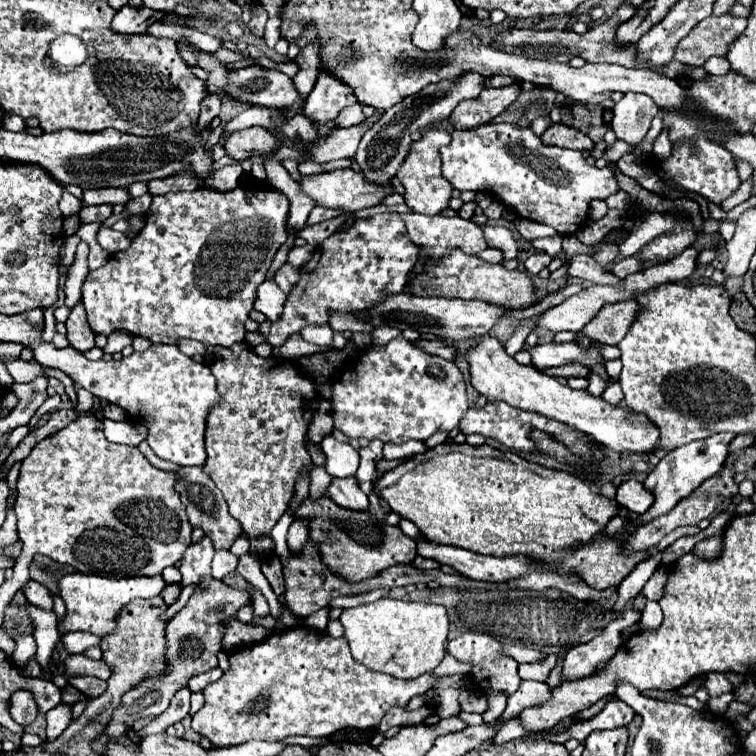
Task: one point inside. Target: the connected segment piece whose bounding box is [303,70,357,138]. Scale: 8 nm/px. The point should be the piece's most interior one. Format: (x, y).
(329, 97)

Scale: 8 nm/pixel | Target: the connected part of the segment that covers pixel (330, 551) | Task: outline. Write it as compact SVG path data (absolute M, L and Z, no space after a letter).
M321 498L317 502L305 500L301 508L295 512L295 516L311 518L311 532L309 538L321 544L321 558L331 566L331 570L351 582L359 582L363 578L375 576L379 570L389 568L399 562L413 562L417 556L417 544L409 536L405 536L399 528L393 528L385 522L377 522L371 518L365 518L369 514L351 512L329 498Z

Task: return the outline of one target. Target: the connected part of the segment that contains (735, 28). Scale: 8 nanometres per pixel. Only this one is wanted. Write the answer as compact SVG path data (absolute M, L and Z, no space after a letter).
M733 14L709 16L675 50L675 60L689 66L703 66L709 56L725 56L727 46L743 34L747 18L735 18Z

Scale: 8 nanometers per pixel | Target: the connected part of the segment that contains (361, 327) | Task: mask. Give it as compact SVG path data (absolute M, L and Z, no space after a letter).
M329 310L329 324L333 330L341 330L341 332L351 330L351 332L367 334L373 330L371 324L361 324L357 316L353 318L353 314L343 314L343 312L335 312L335 310Z

